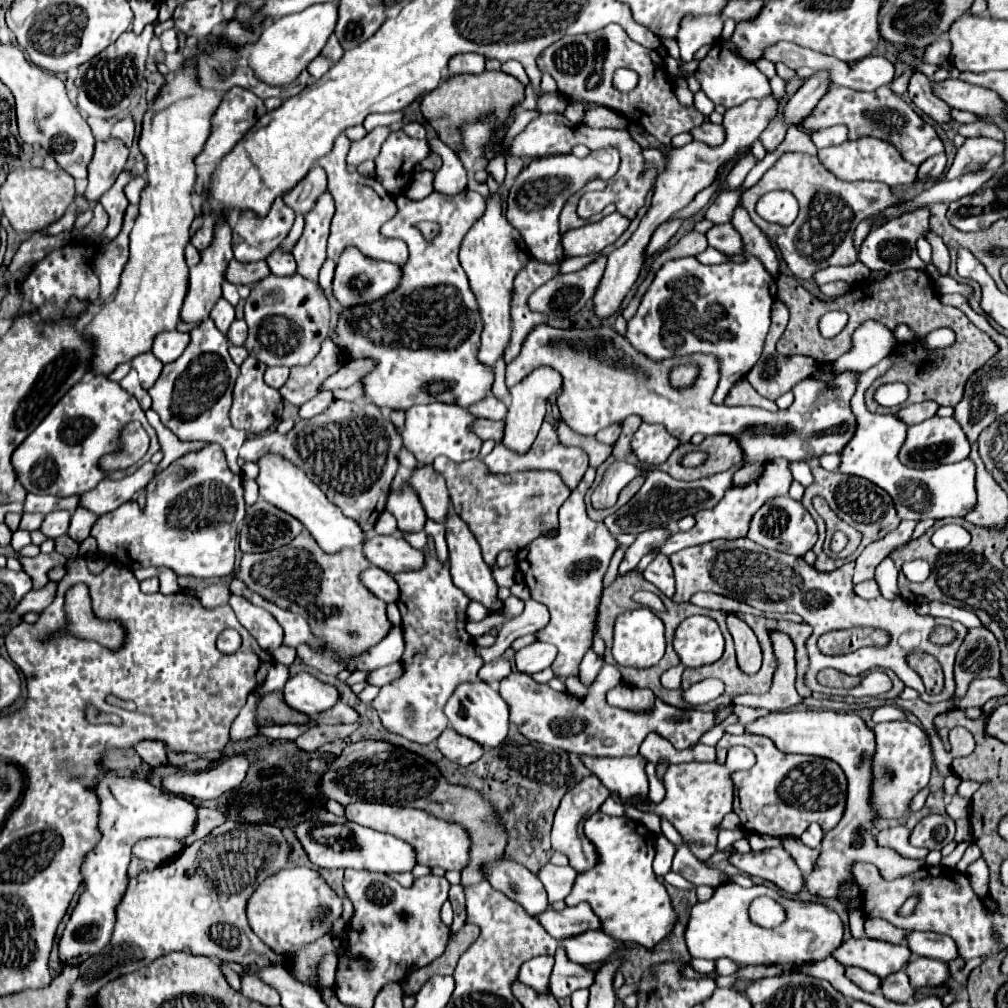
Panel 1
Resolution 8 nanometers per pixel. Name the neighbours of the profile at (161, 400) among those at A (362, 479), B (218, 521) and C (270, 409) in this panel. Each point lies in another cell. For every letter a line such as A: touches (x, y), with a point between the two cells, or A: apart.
A: touches (239, 450)
B: touches (226, 458)
C: touches (231, 404)

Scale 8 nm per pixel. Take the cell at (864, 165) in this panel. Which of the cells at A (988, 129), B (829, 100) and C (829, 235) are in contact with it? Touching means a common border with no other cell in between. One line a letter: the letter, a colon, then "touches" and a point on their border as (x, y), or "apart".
A: apart
B: touches (886, 141)
C: touches (849, 181)

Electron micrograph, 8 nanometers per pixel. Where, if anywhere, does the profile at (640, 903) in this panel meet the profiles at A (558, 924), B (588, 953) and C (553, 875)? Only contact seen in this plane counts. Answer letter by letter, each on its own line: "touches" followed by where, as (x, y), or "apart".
A: touches (591, 909)
B: touches (611, 935)
C: touches (571, 888)

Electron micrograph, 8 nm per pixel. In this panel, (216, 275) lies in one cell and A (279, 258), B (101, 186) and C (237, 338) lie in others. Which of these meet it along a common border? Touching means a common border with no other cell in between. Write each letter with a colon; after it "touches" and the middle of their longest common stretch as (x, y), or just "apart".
A: apart
B: apart
C: apart

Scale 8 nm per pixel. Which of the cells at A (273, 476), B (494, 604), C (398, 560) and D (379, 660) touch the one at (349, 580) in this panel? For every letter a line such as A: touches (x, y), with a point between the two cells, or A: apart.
A: touches (324, 549)
B: apart
C: touches (366, 556)
D: touches (372, 645)

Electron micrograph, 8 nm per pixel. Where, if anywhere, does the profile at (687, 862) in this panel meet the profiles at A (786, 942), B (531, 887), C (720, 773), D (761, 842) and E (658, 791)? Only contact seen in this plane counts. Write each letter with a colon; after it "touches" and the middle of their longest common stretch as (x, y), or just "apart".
A: touches (723, 884)
B: apart
C: touches (693, 853)
D: apart
E: apart

